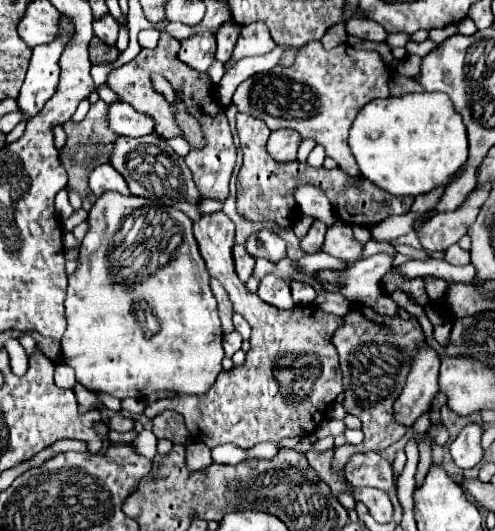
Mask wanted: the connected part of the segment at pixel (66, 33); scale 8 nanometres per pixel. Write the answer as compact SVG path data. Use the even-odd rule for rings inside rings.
M61 16L61 36L55 38L47 46L35 46L29 72L25 76L25 82L21 86L21 94L17 98L17 106L23 112L23 122L31 120L39 110L45 106L45 102L55 94L57 82L59 82L59 56L73 34L73 22L69 22L65 16Z

